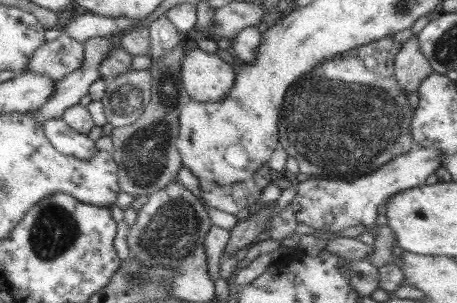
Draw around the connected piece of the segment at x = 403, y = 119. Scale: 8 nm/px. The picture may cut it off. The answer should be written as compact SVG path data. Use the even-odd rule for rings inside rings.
M393 37L370 41L324 59L288 87L278 119L278 140L284 152L298 161L301 178L356 179L412 148L414 142L410 138L410 125L414 109L394 76L394 57L400 47L401 44Z

